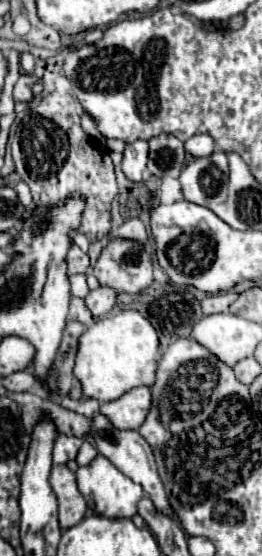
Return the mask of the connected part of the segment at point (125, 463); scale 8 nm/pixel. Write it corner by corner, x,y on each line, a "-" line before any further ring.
96,414
92,418
92,438
94,438
100,454
104,454
120,472
124,472
130,480
134,480
136,484
140,484
144,488
144,492
150,496
150,500
154,502
158,512
162,512
170,518
174,516
172,506
170,506
170,502
166,498
166,492
164,492
164,484
162,484
162,480
158,476
158,470
156,470
154,454
150,450
148,442
136,430
118,430
108,422
108,418
104,418
102,414

